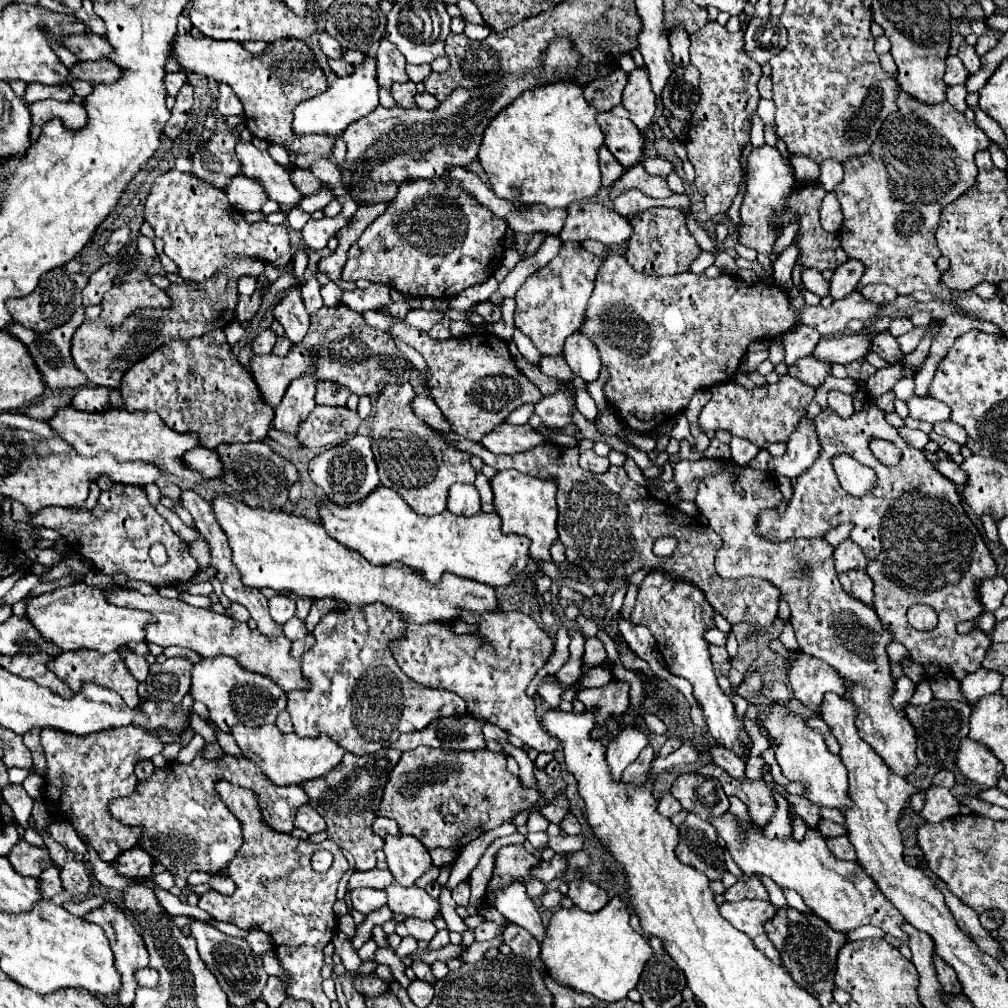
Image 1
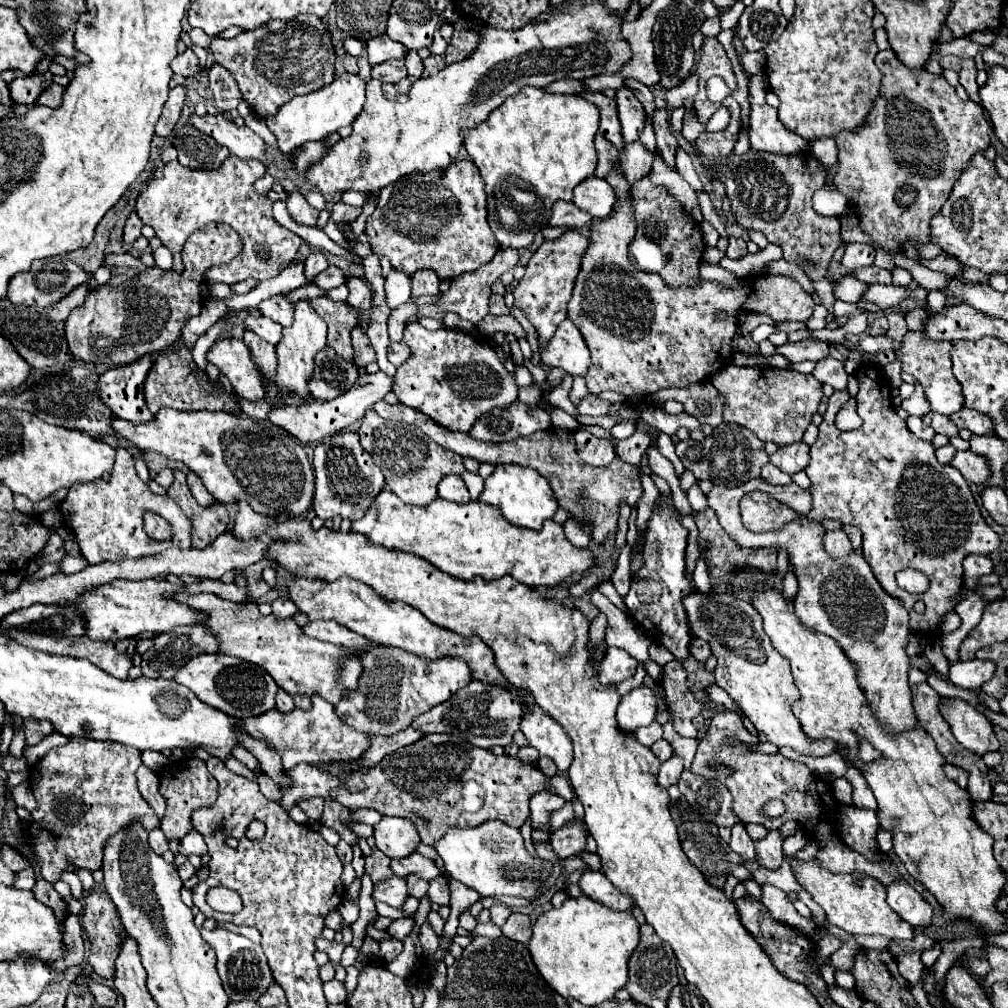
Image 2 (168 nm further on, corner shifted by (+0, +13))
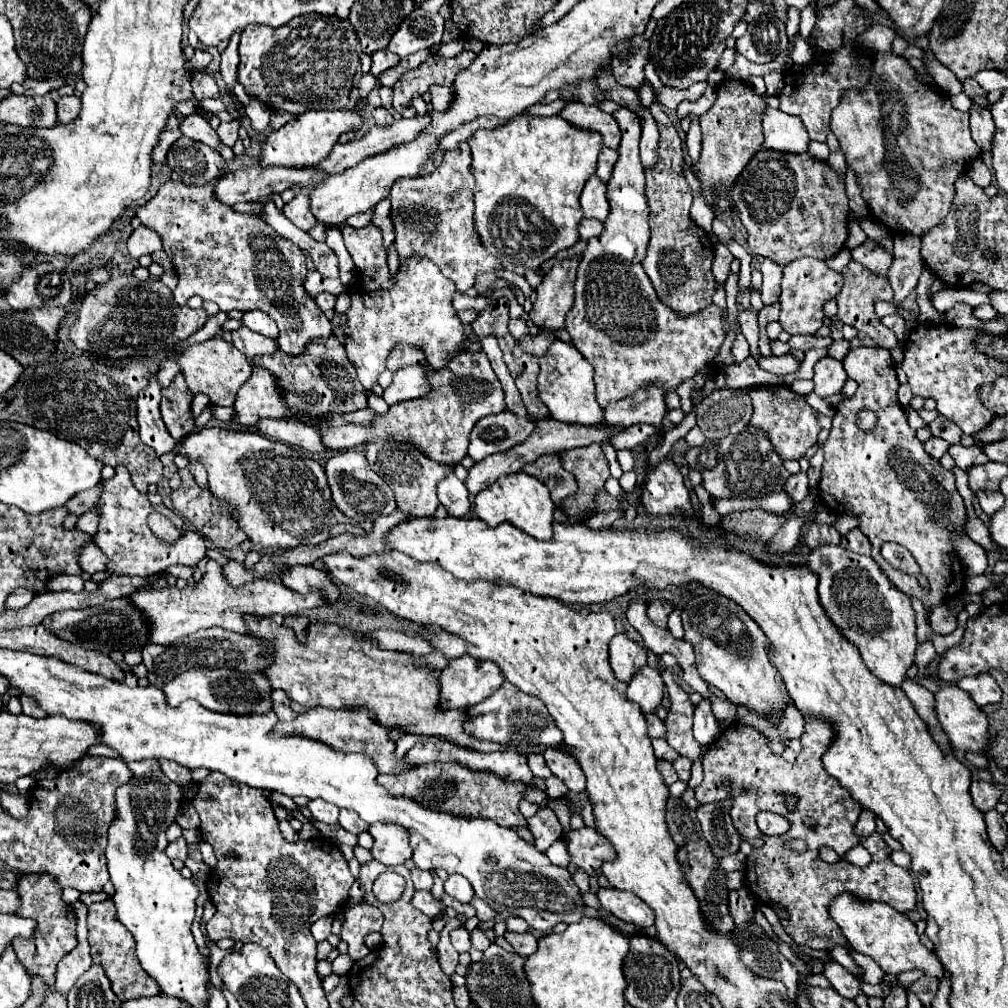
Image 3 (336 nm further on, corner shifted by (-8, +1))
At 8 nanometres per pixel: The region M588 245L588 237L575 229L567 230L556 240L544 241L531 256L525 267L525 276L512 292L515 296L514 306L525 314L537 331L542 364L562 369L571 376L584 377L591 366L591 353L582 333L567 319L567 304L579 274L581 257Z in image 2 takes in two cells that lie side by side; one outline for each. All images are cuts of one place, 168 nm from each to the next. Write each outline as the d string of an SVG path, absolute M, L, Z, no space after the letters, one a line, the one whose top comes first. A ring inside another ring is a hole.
M575 229L567 230L556 240L544 241L531 256L525 267L525 276L512 292L515 296L514 306L517 306L535 327L540 346L546 345L559 324L567 319L567 304L579 274L581 257L588 245L588 237Z
M563 320L546 345L539 346L541 362L549 368L562 369L571 376L585 376L591 366L591 353L582 333L571 320Z

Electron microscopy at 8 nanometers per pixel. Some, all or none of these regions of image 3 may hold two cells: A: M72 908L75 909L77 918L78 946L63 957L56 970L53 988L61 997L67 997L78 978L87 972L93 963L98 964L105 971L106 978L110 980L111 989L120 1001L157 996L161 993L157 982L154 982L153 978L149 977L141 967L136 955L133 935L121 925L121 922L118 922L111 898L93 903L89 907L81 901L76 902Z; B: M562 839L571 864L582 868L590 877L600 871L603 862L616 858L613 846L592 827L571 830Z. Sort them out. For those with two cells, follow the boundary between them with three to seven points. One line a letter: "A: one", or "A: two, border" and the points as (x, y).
A: two, border (88, 907), (85, 916), (87, 943), (89, 955), (94, 962)
B: one

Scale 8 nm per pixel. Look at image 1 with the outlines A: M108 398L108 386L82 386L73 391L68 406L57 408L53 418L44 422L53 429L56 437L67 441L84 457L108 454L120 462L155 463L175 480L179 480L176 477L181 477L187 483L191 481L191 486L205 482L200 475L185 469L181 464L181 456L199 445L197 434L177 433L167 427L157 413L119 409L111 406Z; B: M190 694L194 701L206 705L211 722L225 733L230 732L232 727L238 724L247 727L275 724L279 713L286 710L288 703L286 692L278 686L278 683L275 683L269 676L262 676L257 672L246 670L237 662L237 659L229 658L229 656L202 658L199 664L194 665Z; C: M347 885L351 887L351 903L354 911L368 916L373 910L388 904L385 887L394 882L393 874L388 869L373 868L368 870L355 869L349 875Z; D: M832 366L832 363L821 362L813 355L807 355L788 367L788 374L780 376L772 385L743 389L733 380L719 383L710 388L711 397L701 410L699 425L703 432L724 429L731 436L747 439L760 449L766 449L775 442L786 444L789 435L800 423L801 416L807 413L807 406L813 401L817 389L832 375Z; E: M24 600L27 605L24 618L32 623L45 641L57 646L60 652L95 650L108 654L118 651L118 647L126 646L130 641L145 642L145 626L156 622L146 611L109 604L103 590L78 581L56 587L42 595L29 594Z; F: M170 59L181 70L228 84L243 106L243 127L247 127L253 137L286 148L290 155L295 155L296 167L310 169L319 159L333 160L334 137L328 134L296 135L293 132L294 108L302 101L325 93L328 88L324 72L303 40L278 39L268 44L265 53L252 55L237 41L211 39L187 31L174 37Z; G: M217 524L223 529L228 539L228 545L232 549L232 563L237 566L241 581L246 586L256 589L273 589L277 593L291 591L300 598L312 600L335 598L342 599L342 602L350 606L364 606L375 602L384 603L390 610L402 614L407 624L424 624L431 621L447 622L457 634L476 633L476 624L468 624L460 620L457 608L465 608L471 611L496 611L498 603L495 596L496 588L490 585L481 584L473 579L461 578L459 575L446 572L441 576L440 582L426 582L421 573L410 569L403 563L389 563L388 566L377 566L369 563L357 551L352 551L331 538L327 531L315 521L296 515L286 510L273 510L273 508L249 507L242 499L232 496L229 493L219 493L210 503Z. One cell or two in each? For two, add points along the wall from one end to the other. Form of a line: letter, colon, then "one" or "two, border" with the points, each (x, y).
A: two, border (67, 406), (78, 410), (96, 412), (111, 406)
B: one
C: two, border (352, 890), (359, 887), (372, 887), (383, 890)
D: two, border (787, 374), (808, 384), (815, 391)
E: one
F: one
G: one

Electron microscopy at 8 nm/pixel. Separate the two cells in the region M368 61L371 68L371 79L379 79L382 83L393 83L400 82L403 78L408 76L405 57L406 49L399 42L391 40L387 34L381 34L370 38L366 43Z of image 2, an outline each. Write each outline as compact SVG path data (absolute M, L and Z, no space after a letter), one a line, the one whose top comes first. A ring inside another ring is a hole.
M381 34L370 38L366 43L368 61L371 67L383 62L404 59L406 57L405 46L391 40L387 34Z
M405 58L383 62L371 68L371 79L379 79L382 83L396 84L407 76Z

